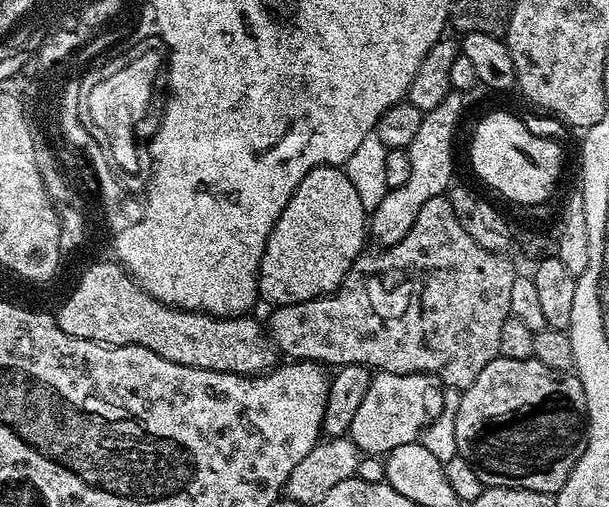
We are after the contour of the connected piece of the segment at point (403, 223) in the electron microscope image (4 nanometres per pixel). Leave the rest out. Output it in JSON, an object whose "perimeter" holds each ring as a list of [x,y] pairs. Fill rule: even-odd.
{"perimeter":[[[450,92],[438,108],[427,111],[423,115],[418,132],[408,146],[410,156],[410,180],[402,184],[402,188],[389,190],[387,196],[378,204],[378,208],[370,214],[370,238],[381,247],[393,246],[414,228],[414,220],[418,220],[418,212],[426,200],[434,200],[434,196],[444,194],[453,185],[452,179],[452,141],[456,138],[456,125],[460,122],[460,113],[464,110],[465,95]]]}

